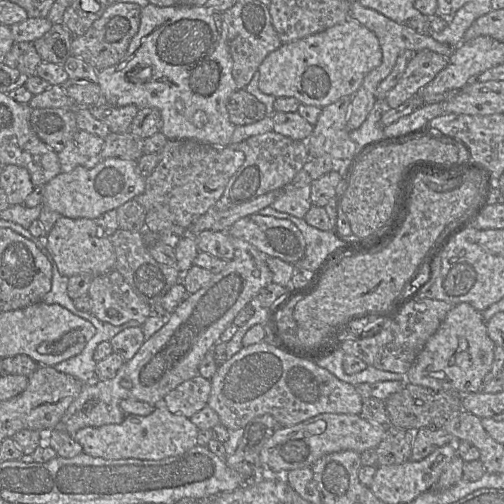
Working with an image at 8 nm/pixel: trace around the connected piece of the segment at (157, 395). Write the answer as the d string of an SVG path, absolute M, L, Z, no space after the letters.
M230 237L230 242L235 254L226 268L214 274L197 292L188 294L167 323L144 342L136 355L122 365L115 377L95 379L84 384L78 397L61 418L60 427L74 437L78 430L85 427L120 424L126 416L119 406L122 400L133 399L153 405L182 382L199 375L200 362L220 341L224 330L262 288L273 282L272 273L265 261L265 256L268 255L242 239Z

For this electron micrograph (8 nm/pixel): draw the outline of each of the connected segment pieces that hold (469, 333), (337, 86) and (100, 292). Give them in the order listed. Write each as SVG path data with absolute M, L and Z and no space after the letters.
M464 302L453 305L408 370L406 383L435 391L456 391L461 395L479 392L484 376L492 367L495 346L488 335L482 312Z
M357 20L332 26L305 38L283 43L258 68L261 92L274 97L294 97L302 104L323 108L343 96L353 95L364 77L382 62L377 36Z
M116 269L94 277L88 295L92 301L92 314L99 320L114 326L120 326L131 320L143 324L153 314L152 306L136 295Z

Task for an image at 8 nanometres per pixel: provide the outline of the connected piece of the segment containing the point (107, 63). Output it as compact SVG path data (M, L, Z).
M116 2L106 8L90 29L82 36L73 37L72 56L91 65L97 72L119 63L140 27L141 7L136 3Z

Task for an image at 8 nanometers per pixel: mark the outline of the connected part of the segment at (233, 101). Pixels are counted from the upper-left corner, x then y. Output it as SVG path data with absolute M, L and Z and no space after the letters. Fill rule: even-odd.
M237 89L228 99L227 110L232 124L253 124L266 116L266 106L245 89Z

